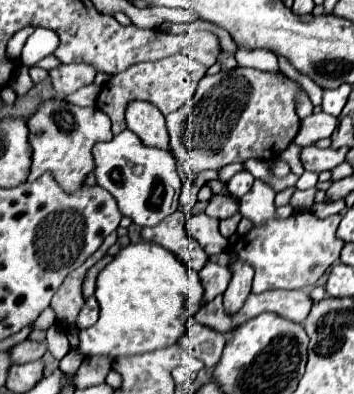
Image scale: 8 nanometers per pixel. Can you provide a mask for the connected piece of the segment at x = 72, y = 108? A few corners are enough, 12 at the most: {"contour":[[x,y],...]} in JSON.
{"contour":[[55,97],[27,119],[29,181],[51,171],[73,193],[113,137],[95,107]]}

